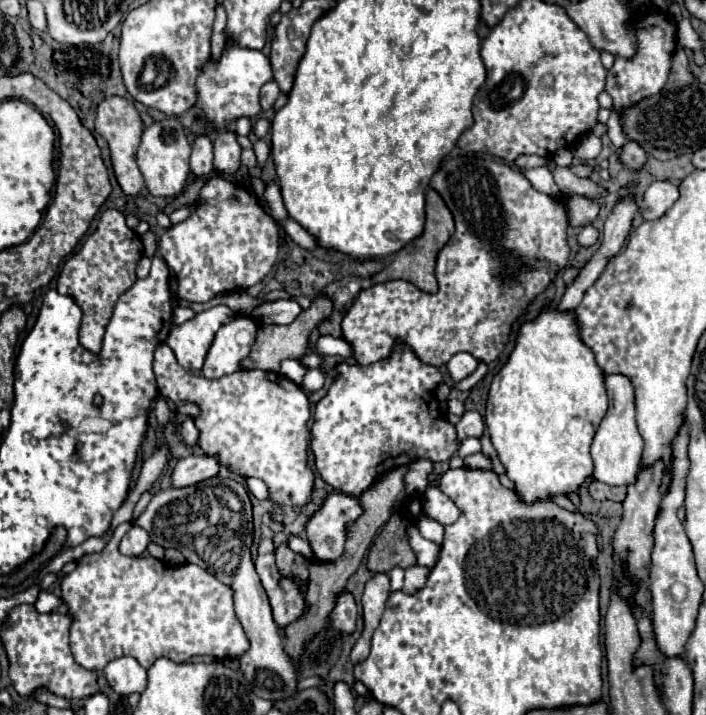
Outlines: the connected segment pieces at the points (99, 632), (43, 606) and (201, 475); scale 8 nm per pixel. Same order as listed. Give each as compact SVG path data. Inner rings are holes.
M130 522L120 524L113 533L111 542L97 554L85 554L81 560L77 560L77 568L63 576L61 580L61 600L67 604L69 608L69 616L71 616L71 628L69 628L69 634L71 634L71 652L73 652L73 658L77 664L81 664L83 668L87 670L93 670L93 672L101 672L111 660L115 658L121 658L121 656L131 656L135 658L143 668L149 668L159 656L167 656L175 662L187 662L191 656L197 656L197 654L209 654L209 656L215 656L219 660L223 658L237 658L237 656L243 656L247 650L249 650L249 640L247 640L247 634L235 614L235 608L233 608L233 588L219 582L213 574L209 574L205 568L197 566L197 564L181 564L181 566L167 566L163 560L157 560L153 556L123 556L119 552L119 541L132 527Z
M39 592L39 598L37 598L37 602L35 602L35 608L37 608L39 612L51 612L51 610L55 610L59 604L61 604L61 600L59 600L57 596L53 596L53 594L49 594L49 592Z
M187 456L175 464L171 472L171 484L173 488L193 486L207 478L217 476L217 472L219 472L219 462L213 456Z

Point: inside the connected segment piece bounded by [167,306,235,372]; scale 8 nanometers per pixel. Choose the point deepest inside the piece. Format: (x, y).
(190, 341)

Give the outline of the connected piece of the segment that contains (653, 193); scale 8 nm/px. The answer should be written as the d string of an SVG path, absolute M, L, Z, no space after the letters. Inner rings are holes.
M653 182L647 192L643 194L643 200L639 204L641 216L645 220L657 220L661 218L679 198L679 188L673 182Z

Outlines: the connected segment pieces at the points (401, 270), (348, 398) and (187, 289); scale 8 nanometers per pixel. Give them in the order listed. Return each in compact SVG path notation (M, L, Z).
M429 190L427 192L427 222L423 228L423 234L417 236L411 244L407 244L403 250L399 250L393 258L393 262L389 266L385 266L379 274L373 276L373 282L387 282L387 280L395 280L395 278L403 278L409 280L411 284L415 284L419 290L423 292L437 292L437 280L435 280L435 260L439 250L443 248L443 244L449 240L449 236L453 234L453 230L445 224L445 220L453 220L449 208L445 206L443 198L439 196L439 192Z
M395 342L387 358L369 366L347 362L335 366L335 378L327 394L315 406L311 428L311 450L315 454L317 472L321 474L323 482L331 486L331 492L321 502L321 508L311 514L305 524L305 534L313 550L313 560L337 562L343 558L347 542L347 524L355 522L365 512L361 504L363 492L369 490L387 472L399 466L407 466L415 460L443 462L451 460L457 454L461 442L455 434L455 426L443 418L435 396L435 388L441 382L443 374L439 372L439 368L421 362L415 350L405 342Z
M213 176L209 180L221 180L221 182L207 182L201 190L195 212L187 220L167 228L159 240L159 252L179 280L179 290L173 300L175 306L179 304L179 300L209 302L217 294L245 290L261 282L271 272L279 254L279 228L275 226L273 218L259 206L257 198L251 196L249 190L237 188L221 176Z

